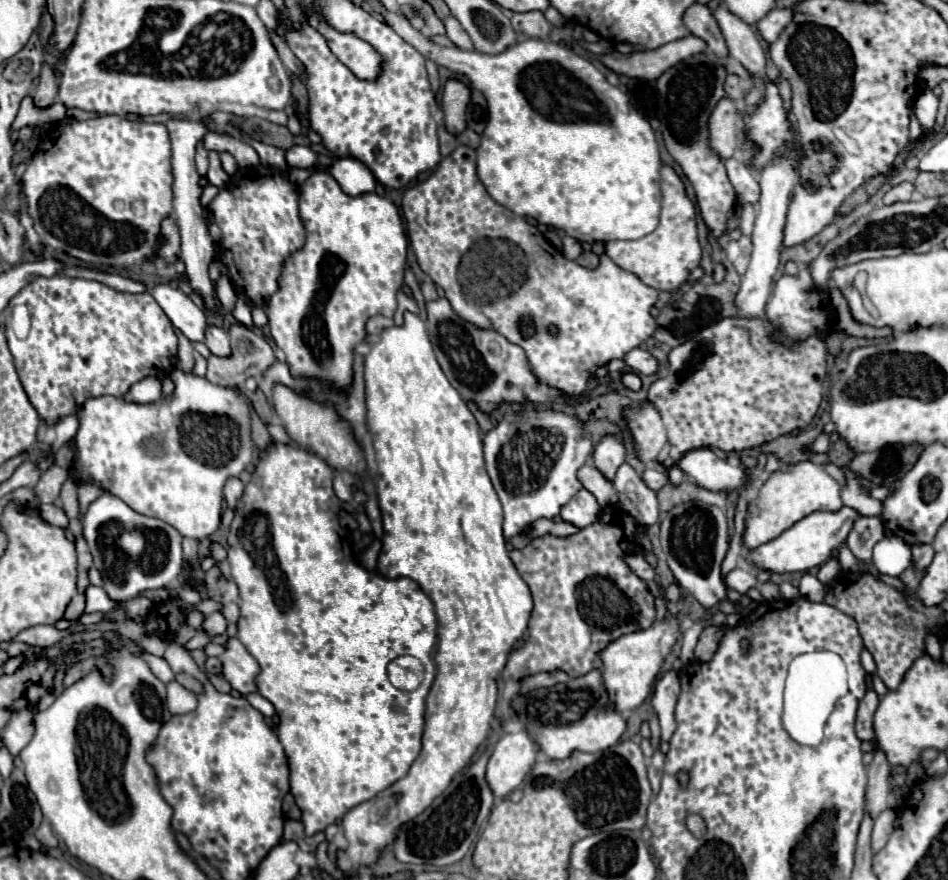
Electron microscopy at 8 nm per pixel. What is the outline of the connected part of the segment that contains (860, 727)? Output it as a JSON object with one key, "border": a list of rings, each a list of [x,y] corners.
{"border":[[[867,690],[865,698],[861,700],[859,704],[859,710],[857,710],[857,736],[861,740],[873,740],[875,738],[875,732],[873,732],[873,714],[877,710],[877,692],[875,690]]]}

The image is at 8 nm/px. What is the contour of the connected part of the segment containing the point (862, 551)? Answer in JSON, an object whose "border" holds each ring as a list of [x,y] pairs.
{"border":[[[861,516],[854,522],[846,542],[853,556],[863,564],[863,568],[875,580],[881,580],[881,576],[879,576],[879,570],[871,562],[871,550],[883,536],[885,536],[885,528],[881,524],[881,518]]]}

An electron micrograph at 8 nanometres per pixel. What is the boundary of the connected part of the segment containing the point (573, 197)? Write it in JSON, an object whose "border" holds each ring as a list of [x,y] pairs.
{"border":[[[371,2],[375,12],[379,12],[387,24],[403,38],[407,40],[409,44],[413,44],[425,58],[431,58],[433,62],[437,62],[439,66],[445,66],[449,68],[451,72],[457,72],[457,74],[465,74],[473,88],[481,90],[483,96],[487,98],[487,108],[489,108],[489,122],[481,134],[481,182],[485,186],[485,190],[489,192],[489,196],[509,208],[511,212],[519,214],[519,216],[529,216],[529,218],[535,218],[537,222],[541,224],[547,224],[547,226],[555,226],[559,230],[563,230],[567,236],[579,240],[579,242],[609,242],[609,240],[637,240],[637,238],[643,238],[647,236],[649,232],[653,232],[659,224],[659,210],[661,210],[661,192],[659,192],[659,168],[661,168],[661,158],[659,158],[659,146],[657,146],[657,140],[655,140],[655,132],[651,128],[651,124],[629,104],[629,98],[627,94],[623,94],[617,86],[611,86],[607,82],[607,78],[585,58],[577,56],[575,52],[571,52],[569,48],[563,48],[559,44],[553,44],[549,40],[535,40],[535,38],[527,38],[515,46],[509,46],[505,52],[501,54],[495,54],[495,56],[489,56],[489,54],[479,54],[479,52],[469,52],[469,50],[459,50],[459,48],[445,48],[441,44],[435,44],[431,42],[429,38],[425,38],[419,30],[415,30],[409,20],[397,12],[391,12],[387,10],[381,2]]]}

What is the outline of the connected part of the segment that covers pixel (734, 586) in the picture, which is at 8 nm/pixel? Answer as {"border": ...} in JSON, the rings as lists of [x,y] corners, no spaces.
{"border":[[[733,568],[725,578],[725,586],[731,590],[737,590],[739,594],[745,594],[749,588],[757,586],[757,578],[751,570],[743,570],[743,568]]]}

